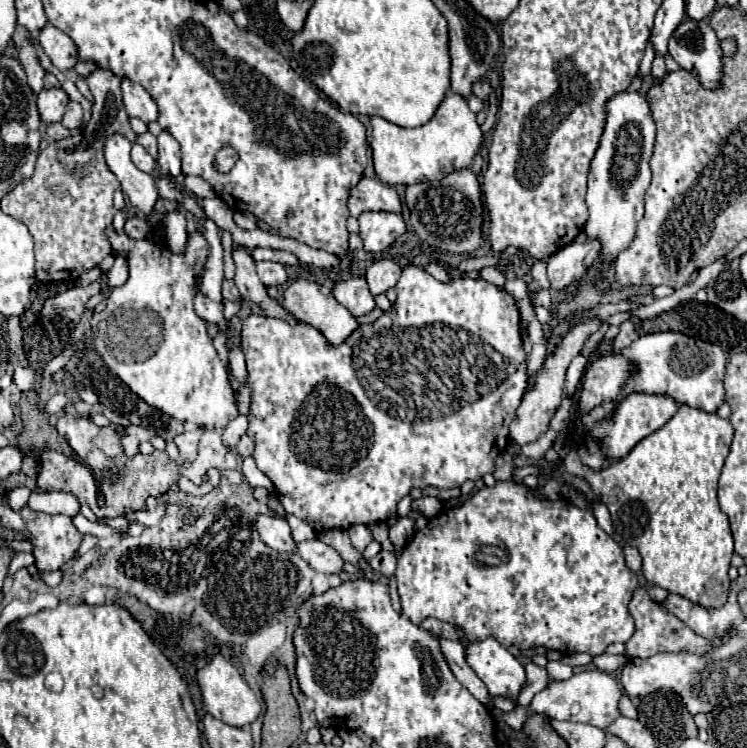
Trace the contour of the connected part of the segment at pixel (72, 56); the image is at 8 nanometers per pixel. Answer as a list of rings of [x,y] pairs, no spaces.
[[[45,25],[39,31],[39,45],[43,47],[43,51],[47,53],[51,63],[61,71],[69,71],[77,63],[77,47],[75,47],[75,43],[71,41],[69,35],[61,33],[53,25]]]

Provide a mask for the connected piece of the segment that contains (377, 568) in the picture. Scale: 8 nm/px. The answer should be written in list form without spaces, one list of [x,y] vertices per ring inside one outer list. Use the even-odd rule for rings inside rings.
[[[379,551],[379,555],[371,561],[371,569],[383,577],[391,577],[395,573],[397,557],[393,551]]]

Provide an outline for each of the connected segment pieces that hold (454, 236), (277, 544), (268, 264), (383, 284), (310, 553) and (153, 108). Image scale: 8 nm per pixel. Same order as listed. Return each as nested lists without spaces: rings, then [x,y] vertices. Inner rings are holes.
[[[459,169],[441,181],[423,181],[409,185],[405,193],[415,233],[439,251],[471,253],[483,245],[483,201],[481,185],[471,169]]]
[[[257,515],[257,531],[265,545],[277,551],[295,551],[295,541],[291,537],[291,529],[283,517]]]
[[[261,261],[261,263],[257,263],[257,275],[261,277],[261,283],[265,287],[283,285],[287,281],[285,265],[275,263],[275,261]]]
[[[389,257],[389,259],[381,259],[381,261],[375,261],[373,267],[367,269],[367,283],[369,283],[369,289],[373,295],[379,295],[379,293],[385,293],[389,287],[395,287],[397,279],[401,277],[401,265],[397,263],[395,257]]]
[[[319,539],[297,543],[297,555],[301,555],[311,569],[327,575],[339,573],[343,569],[343,559],[337,555],[337,551]]]
[[[123,79],[121,91],[123,91],[123,103],[125,103],[129,117],[139,117],[145,123],[157,121],[157,115],[159,115],[157,105],[139,83]]]

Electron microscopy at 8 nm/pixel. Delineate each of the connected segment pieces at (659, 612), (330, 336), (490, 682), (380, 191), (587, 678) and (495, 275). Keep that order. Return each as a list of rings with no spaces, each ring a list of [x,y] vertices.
[[[639,587],[635,591],[633,599],[629,601],[629,613],[635,619],[635,633],[625,643],[629,657],[641,657],[641,659],[645,659],[645,657],[651,657],[651,655],[663,653],[663,651],[675,651],[675,653],[679,653],[679,651],[691,651],[691,653],[705,655],[711,649],[709,641],[705,641],[701,635],[693,633],[683,621],[679,621],[677,617],[673,617],[659,603],[651,601],[645,587]]]
[[[303,277],[295,279],[291,285],[287,285],[287,289],[283,291],[283,297],[281,297],[281,305],[285,305],[285,311],[287,313],[293,313],[293,317],[301,323],[309,323],[313,327],[317,327],[329,343],[333,345],[339,345],[343,343],[357,327],[357,319],[349,313],[349,309],[345,309],[331,293],[331,289],[327,289],[325,285],[319,285],[319,283],[313,283],[313,281],[307,281]]]
[[[495,637],[469,643],[465,659],[493,697],[505,695],[517,699],[525,683],[525,669]]]
[[[363,177],[349,191],[349,213],[351,217],[359,217],[363,211],[401,211],[401,201],[395,187],[379,181]]]
[[[587,669],[581,673],[575,673],[571,679],[567,681],[555,681],[551,679],[551,683],[533,697],[529,711],[547,715],[551,719],[559,719],[559,721],[573,721],[573,723],[589,723],[595,727],[605,729],[613,719],[617,719],[619,713],[619,697],[621,697],[621,689],[617,679],[611,673],[599,671],[599,669]]]
[[[483,267],[483,269],[479,271],[479,275],[481,275],[485,281],[495,283],[497,287],[503,287],[503,285],[505,285],[505,277],[503,277],[503,273],[501,273],[497,267]]]

